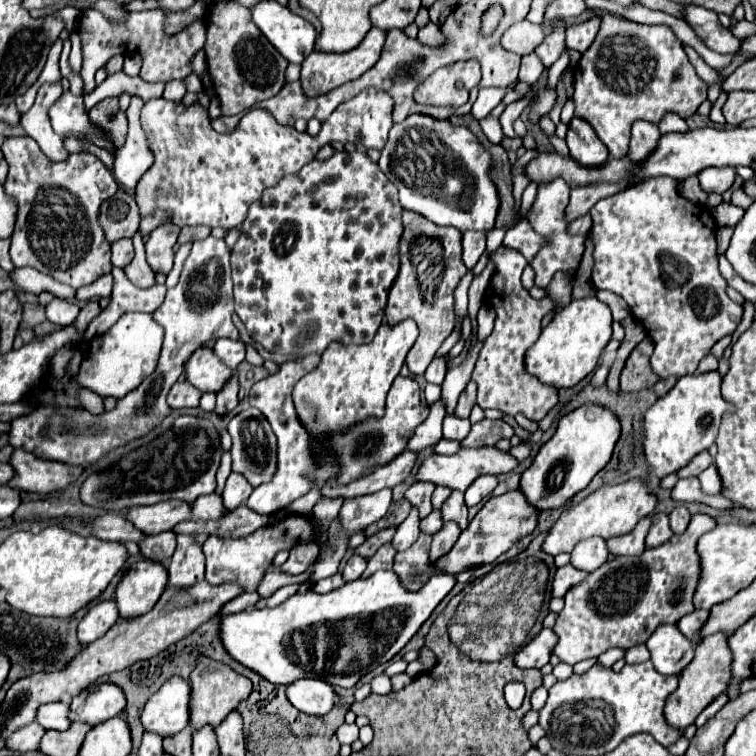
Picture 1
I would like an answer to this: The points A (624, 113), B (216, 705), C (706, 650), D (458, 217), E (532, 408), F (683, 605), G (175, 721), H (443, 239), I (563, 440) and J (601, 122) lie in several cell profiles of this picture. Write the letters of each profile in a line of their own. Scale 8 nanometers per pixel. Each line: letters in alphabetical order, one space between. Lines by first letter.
A J
B
C
D
E
F
G
H
I

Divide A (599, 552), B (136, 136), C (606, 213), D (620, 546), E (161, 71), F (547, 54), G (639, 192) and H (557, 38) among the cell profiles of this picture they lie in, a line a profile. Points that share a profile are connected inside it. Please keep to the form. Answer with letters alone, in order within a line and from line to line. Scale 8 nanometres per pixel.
A
B
C G
D
E
F H

